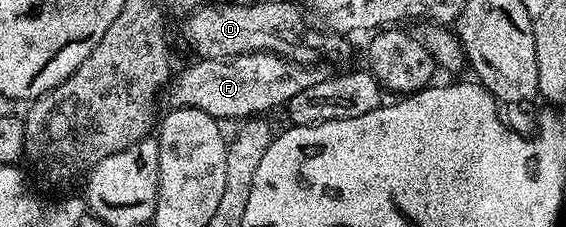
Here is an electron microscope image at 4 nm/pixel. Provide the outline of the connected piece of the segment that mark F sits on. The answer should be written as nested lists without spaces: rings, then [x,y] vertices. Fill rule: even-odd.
[[[247,52],[226,60],[197,59],[195,63],[173,75],[166,88],[169,105],[197,108],[221,122],[240,122],[253,114],[268,114],[264,112],[271,108],[283,109],[294,94],[302,94],[306,86],[318,86],[318,82],[327,80],[330,75],[329,69],[316,68],[320,66],[311,63],[299,64],[275,52]]]

